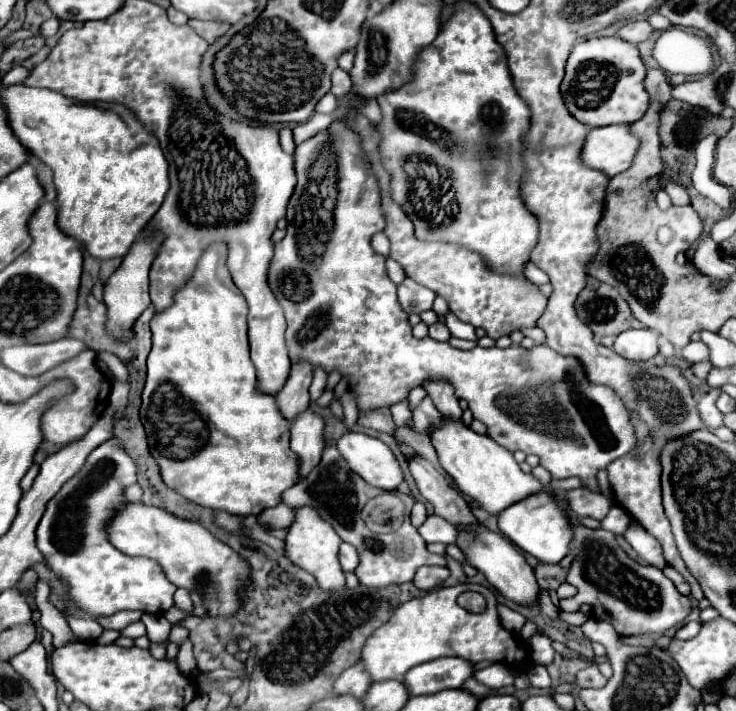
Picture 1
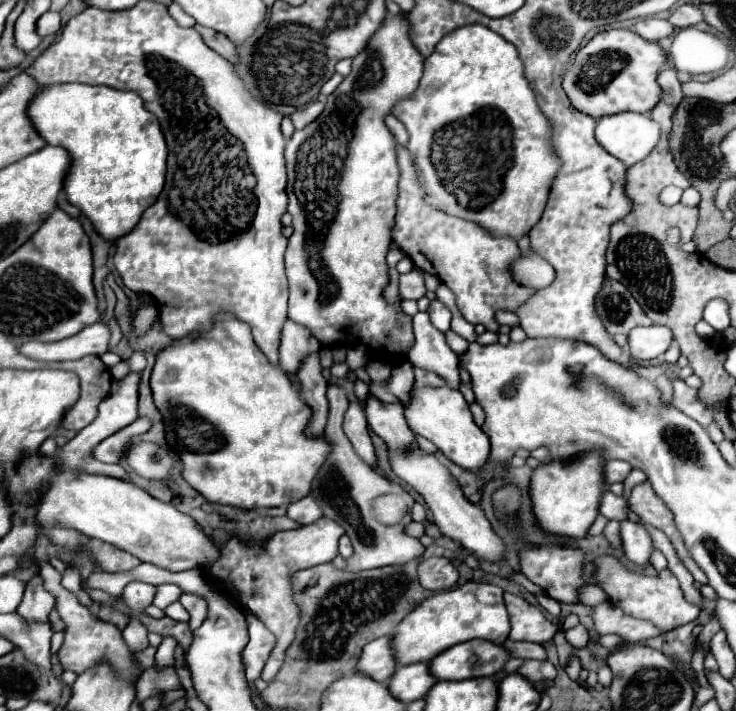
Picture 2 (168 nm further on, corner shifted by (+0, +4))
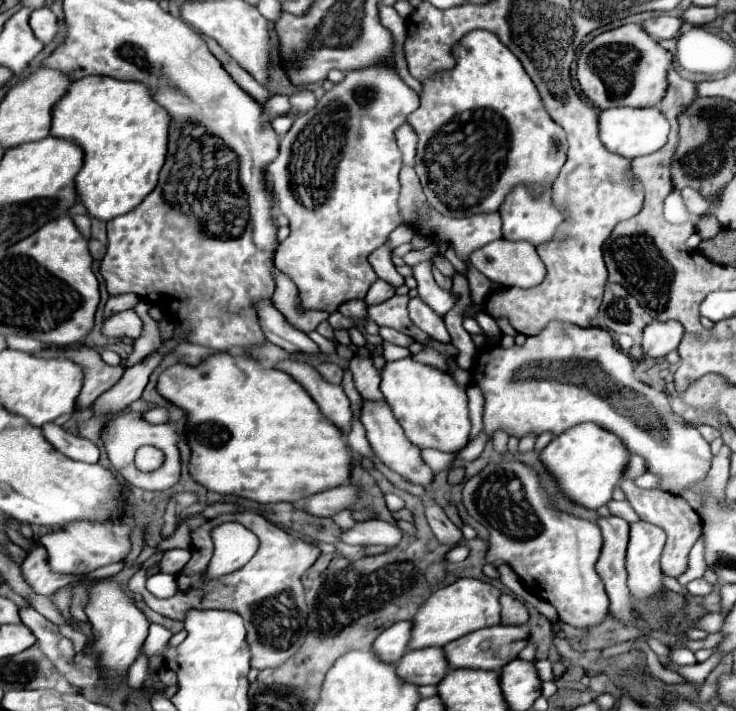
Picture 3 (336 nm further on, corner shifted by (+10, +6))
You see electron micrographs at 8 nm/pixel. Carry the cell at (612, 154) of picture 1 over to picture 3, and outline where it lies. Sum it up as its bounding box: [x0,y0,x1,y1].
[598,108,668,158]

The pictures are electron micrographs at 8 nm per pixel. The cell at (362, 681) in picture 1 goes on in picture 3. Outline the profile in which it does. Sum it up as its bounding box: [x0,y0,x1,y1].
[372,622,410,662]

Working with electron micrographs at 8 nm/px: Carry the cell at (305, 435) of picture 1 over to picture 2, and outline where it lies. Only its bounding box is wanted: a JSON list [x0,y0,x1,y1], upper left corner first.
[298,354,328,434]

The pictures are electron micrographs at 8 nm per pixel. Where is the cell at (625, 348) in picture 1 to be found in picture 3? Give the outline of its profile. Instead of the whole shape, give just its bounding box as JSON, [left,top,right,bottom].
[642,322,682,358]

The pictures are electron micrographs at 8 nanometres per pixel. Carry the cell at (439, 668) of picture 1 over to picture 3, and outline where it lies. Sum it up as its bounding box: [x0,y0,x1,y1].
[444,626,528,670]

